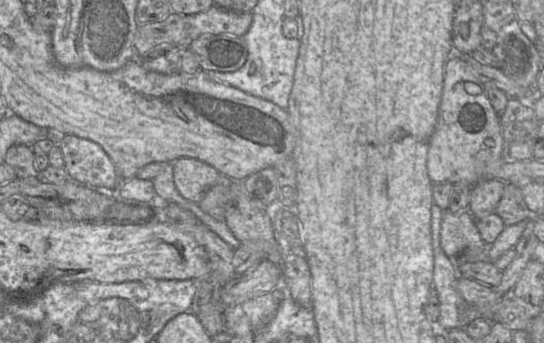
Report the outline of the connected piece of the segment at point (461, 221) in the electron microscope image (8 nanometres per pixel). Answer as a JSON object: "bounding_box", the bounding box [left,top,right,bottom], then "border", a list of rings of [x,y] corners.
{"bounding_box":[440,210,485,258],"border":[[[443,210],[440,242],[449,258],[458,258],[467,248],[485,244],[468,210],[459,213]]]}

